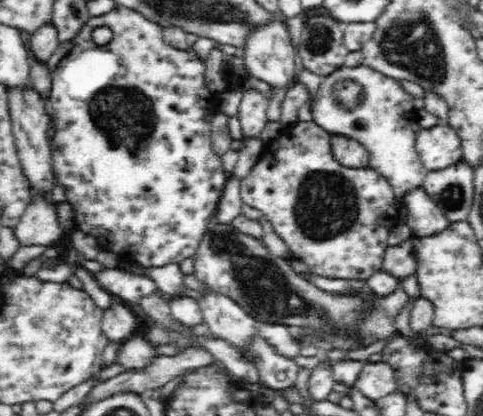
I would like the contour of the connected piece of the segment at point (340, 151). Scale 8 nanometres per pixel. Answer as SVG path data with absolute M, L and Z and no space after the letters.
M327 133L327 138L339 164L351 168L366 168L370 164L367 148L359 140L330 133Z

